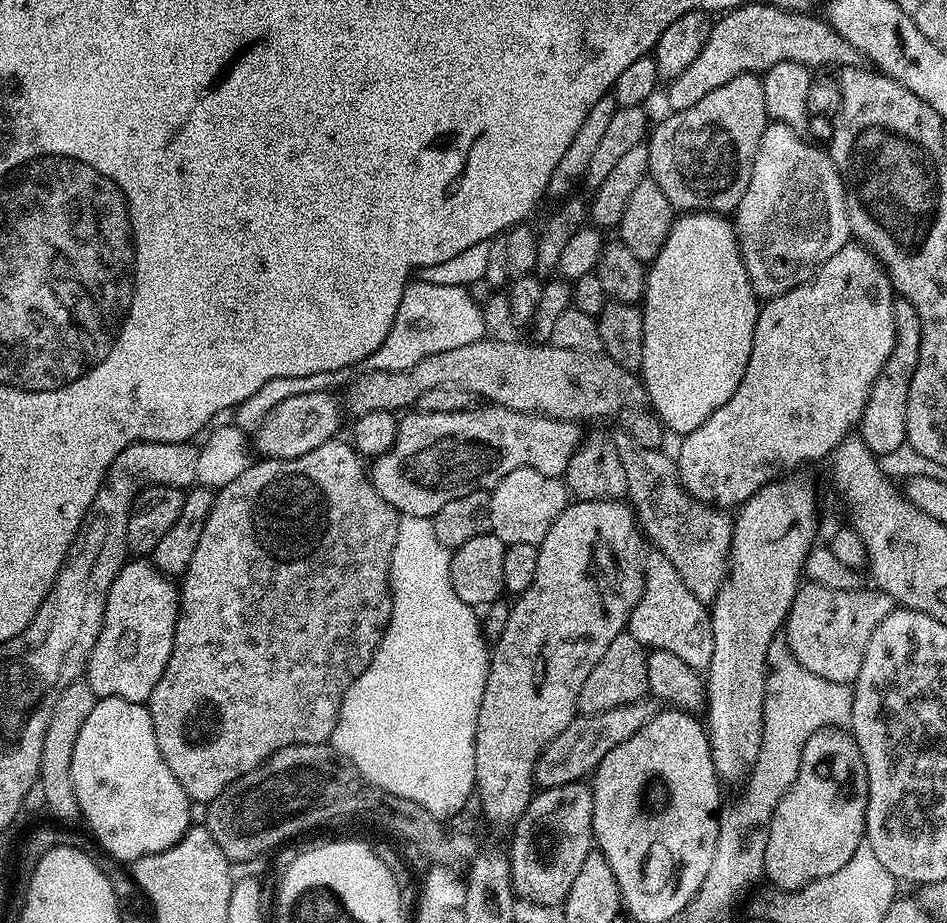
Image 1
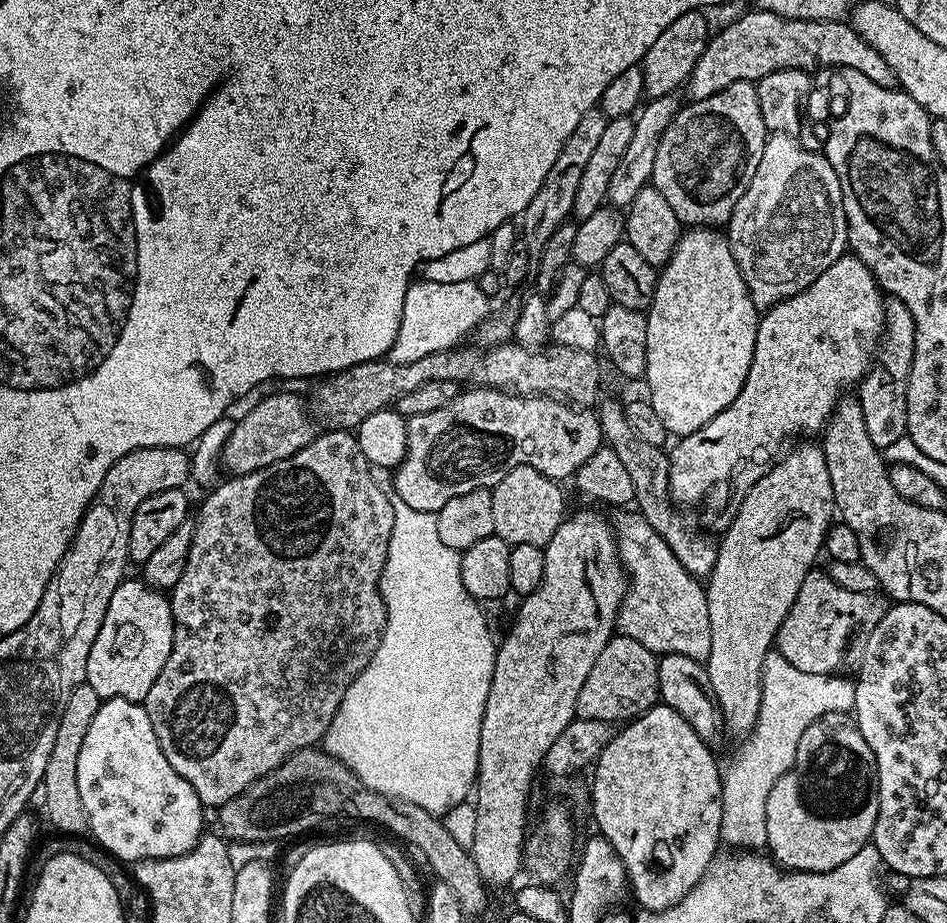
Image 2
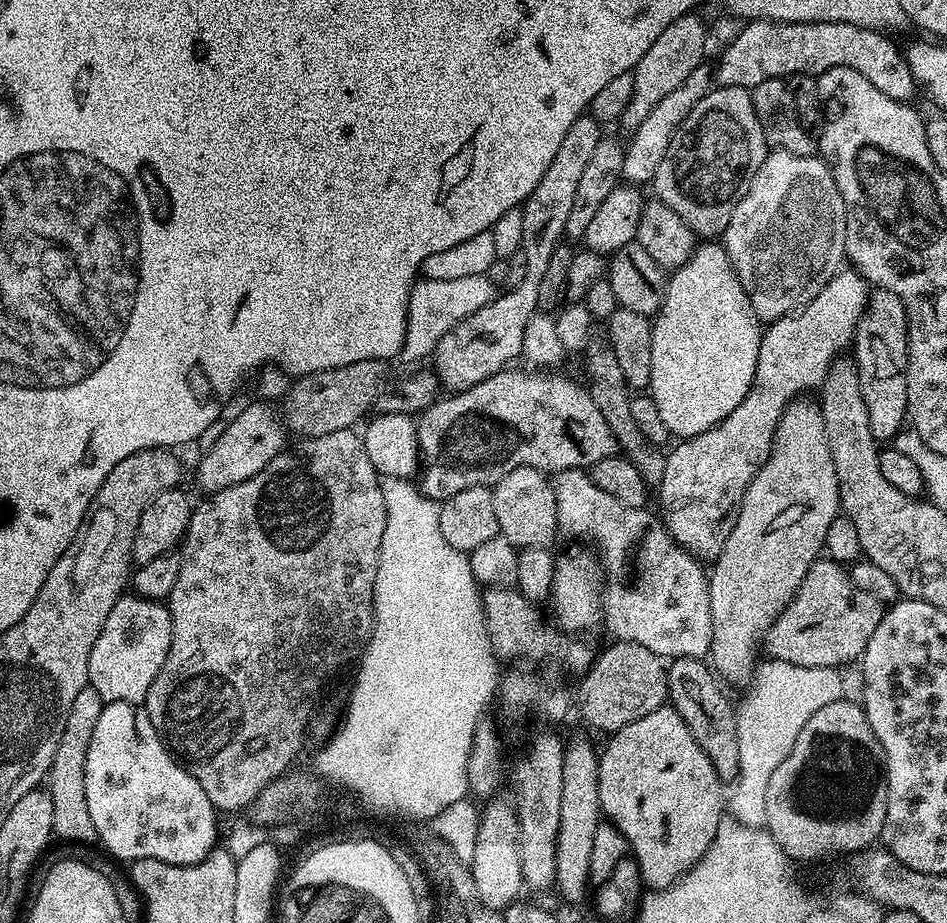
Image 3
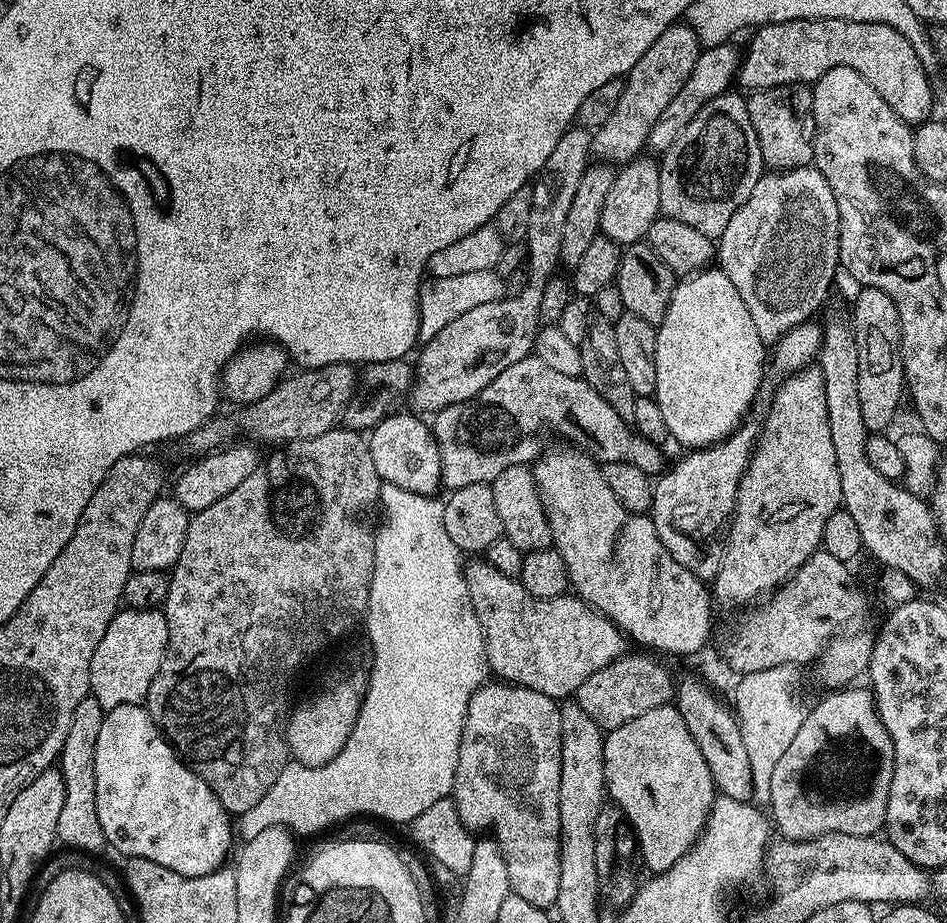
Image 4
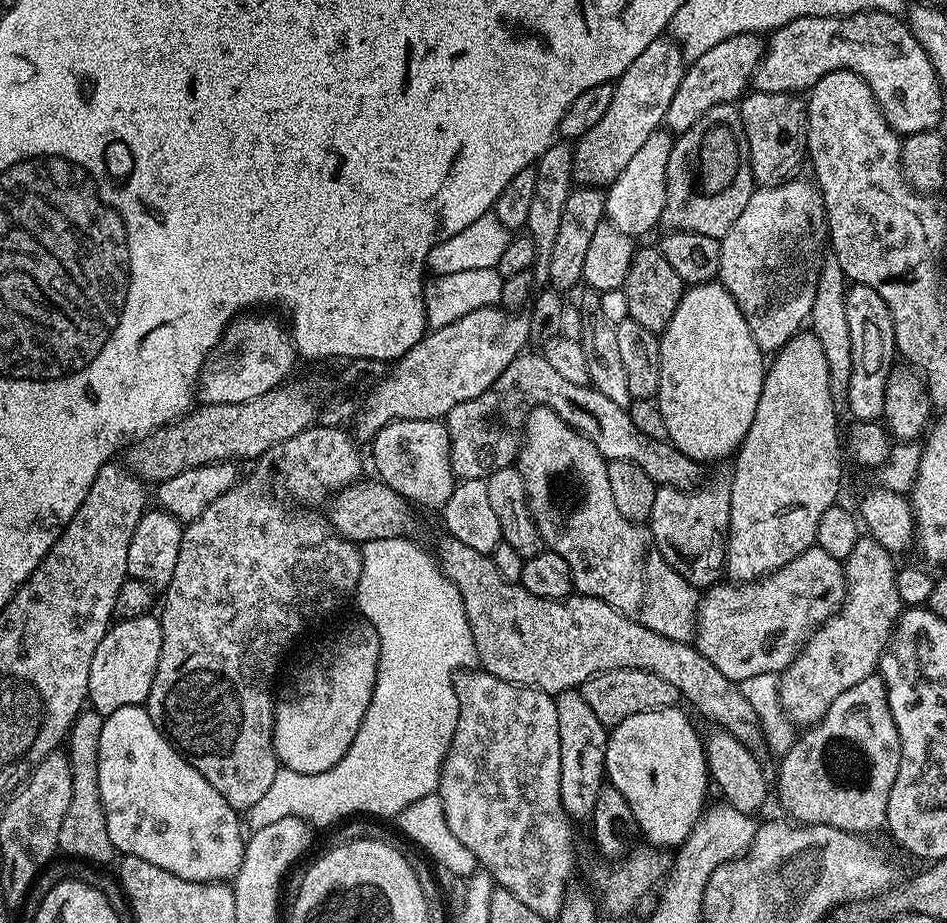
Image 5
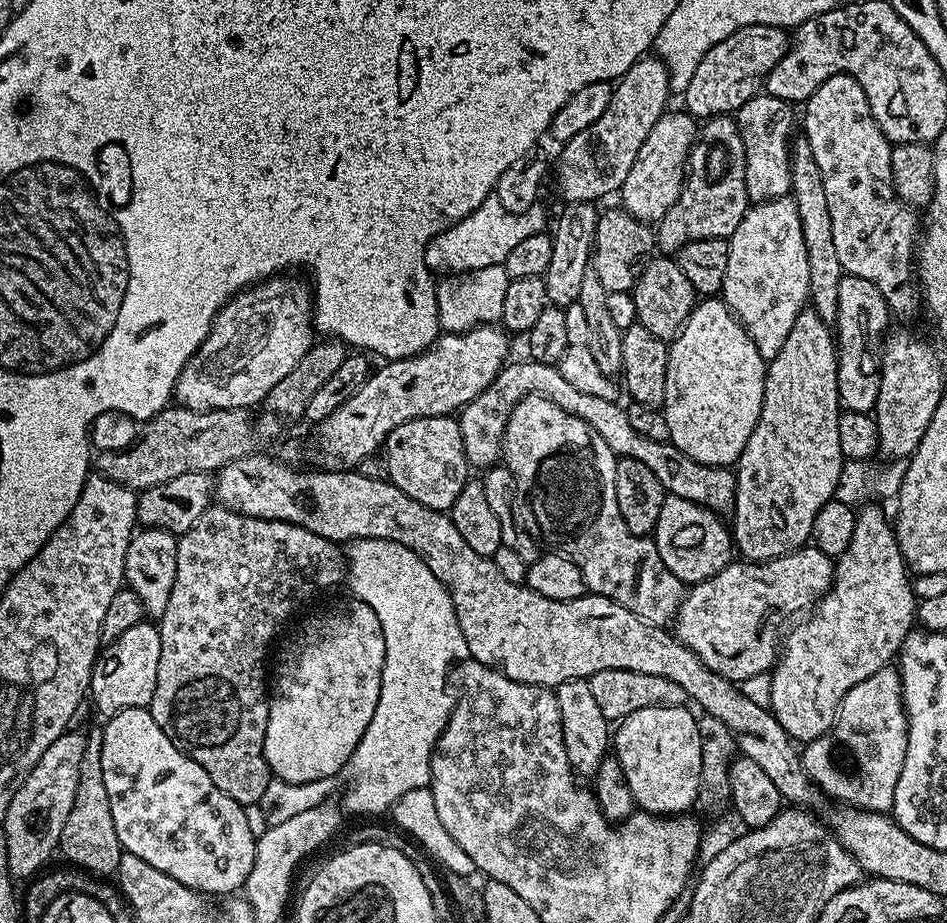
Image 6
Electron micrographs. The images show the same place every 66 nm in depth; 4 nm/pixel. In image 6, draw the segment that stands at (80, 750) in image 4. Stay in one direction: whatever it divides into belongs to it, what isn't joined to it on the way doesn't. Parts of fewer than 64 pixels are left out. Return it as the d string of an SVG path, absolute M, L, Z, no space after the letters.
M103 727L87 729L86 750L82 753L82 770L78 770L78 794L74 794L74 807L62 826L59 855L69 860L69 865L96 878L111 877L118 870L120 853L118 833L114 831L114 818L110 814L110 794L106 794L106 782L102 779Z

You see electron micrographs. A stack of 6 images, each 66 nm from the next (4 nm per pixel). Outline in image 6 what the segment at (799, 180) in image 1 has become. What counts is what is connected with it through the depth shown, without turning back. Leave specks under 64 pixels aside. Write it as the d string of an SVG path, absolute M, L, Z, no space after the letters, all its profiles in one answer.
M791 195L765 204L752 204L747 214L738 222L738 230L727 237L728 262L722 299L739 320L746 334L754 342L758 354L770 361L786 346L786 338L794 326L794 318L803 312L810 297L810 262L806 258L806 238L802 238L802 218L798 218L798 206Z

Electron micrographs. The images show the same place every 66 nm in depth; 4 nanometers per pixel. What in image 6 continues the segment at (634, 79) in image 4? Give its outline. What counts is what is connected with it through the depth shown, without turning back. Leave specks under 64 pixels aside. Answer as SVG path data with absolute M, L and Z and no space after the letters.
M655 54L641 56L628 73L615 81L606 114L602 114L594 126L582 130L582 134L574 134L574 138L563 141L560 161L554 164L561 201L570 204L600 202L611 192L612 195L619 193L626 182L626 174L630 174L630 166L634 166L634 158L638 158L638 150L642 150L642 142L646 142L646 134L654 130L654 122L664 115L668 96L668 67Z

